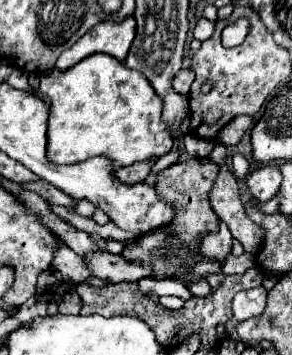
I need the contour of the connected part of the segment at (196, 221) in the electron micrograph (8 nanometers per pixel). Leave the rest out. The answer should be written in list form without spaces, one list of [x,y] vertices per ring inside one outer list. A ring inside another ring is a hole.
[[[189,158],[185,162],[175,162],[161,174],[157,174],[155,192],[161,200],[171,204],[175,208],[175,216],[169,224],[151,230],[149,234],[139,236],[131,244],[127,244],[121,252],[123,258],[131,262],[151,264],[155,272],[155,280],[177,280],[183,284],[195,282],[195,280],[207,280],[213,274],[221,274],[223,266],[219,260],[211,260],[201,254],[201,242],[211,232],[217,232],[219,218],[215,216],[211,204],[209,204],[209,192],[217,180],[217,164],[203,162],[199,164],[195,158]]]

